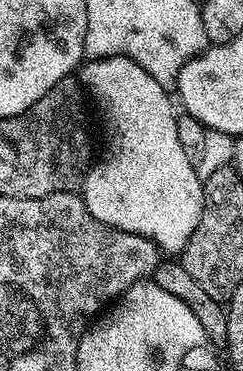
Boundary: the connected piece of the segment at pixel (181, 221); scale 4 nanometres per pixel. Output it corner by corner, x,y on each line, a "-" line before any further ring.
97,57
88,59
79,66
78,80
86,90
87,96
96,100
96,105
100,108
102,116
108,120
108,129
112,134
108,137
108,150
104,153
104,158
100,162
97,160
95,164
89,168
84,174
82,182
82,196
86,207
90,211
90,215
94,215
94,219
98,219
102,223
106,223
110,227
118,227
122,231
130,231
137,233
143,237
148,237
151,241
156,242
161,250
168,255
183,254
186,243
190,239
190,235
194,235
194,227
198,227
198,219
202,219
202,207
204,206
204,182
200,180
200,176
196,173
195,165
190,163
190,159
186,159
186,151
182,151
182,143
178,140
178,123
176,122
177,110
172,110
172,101
168,98
169,90
165,86
158,83
158,79
154,79
154,75
150,75
138,63
134,63
134,59
129,57

